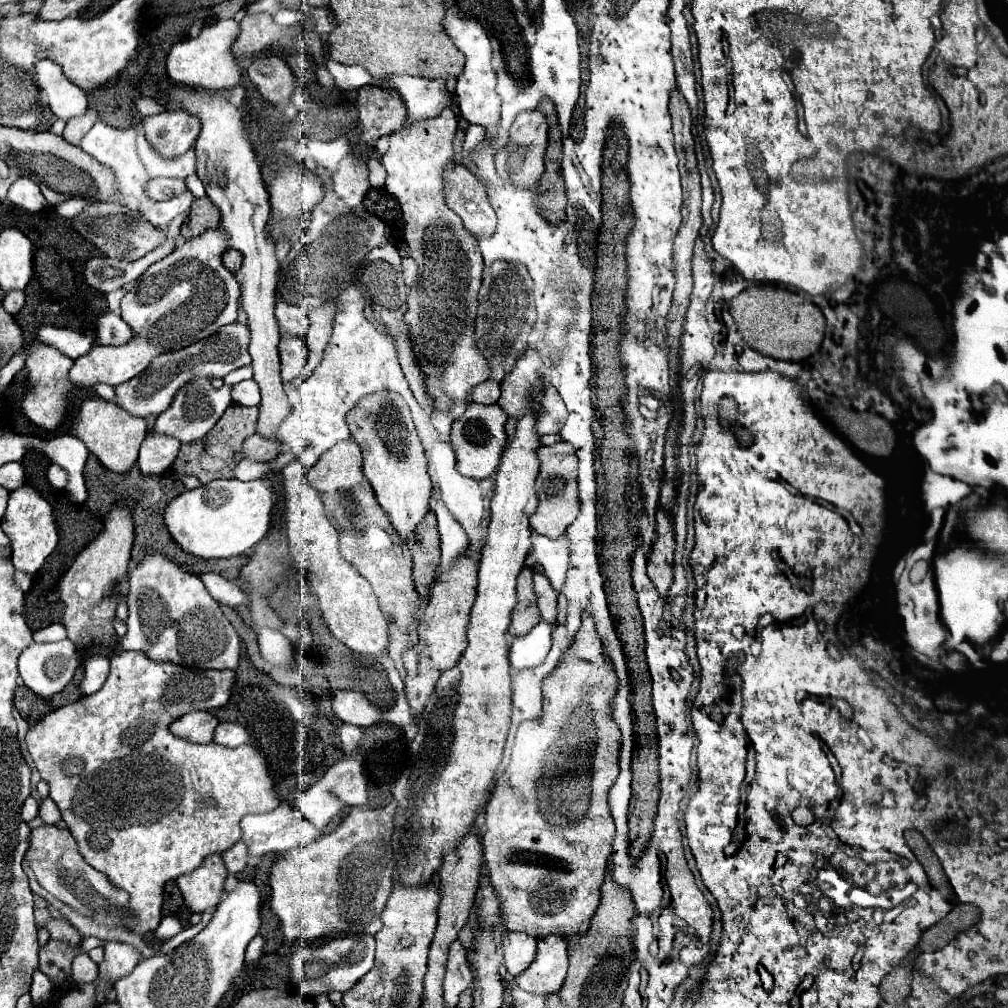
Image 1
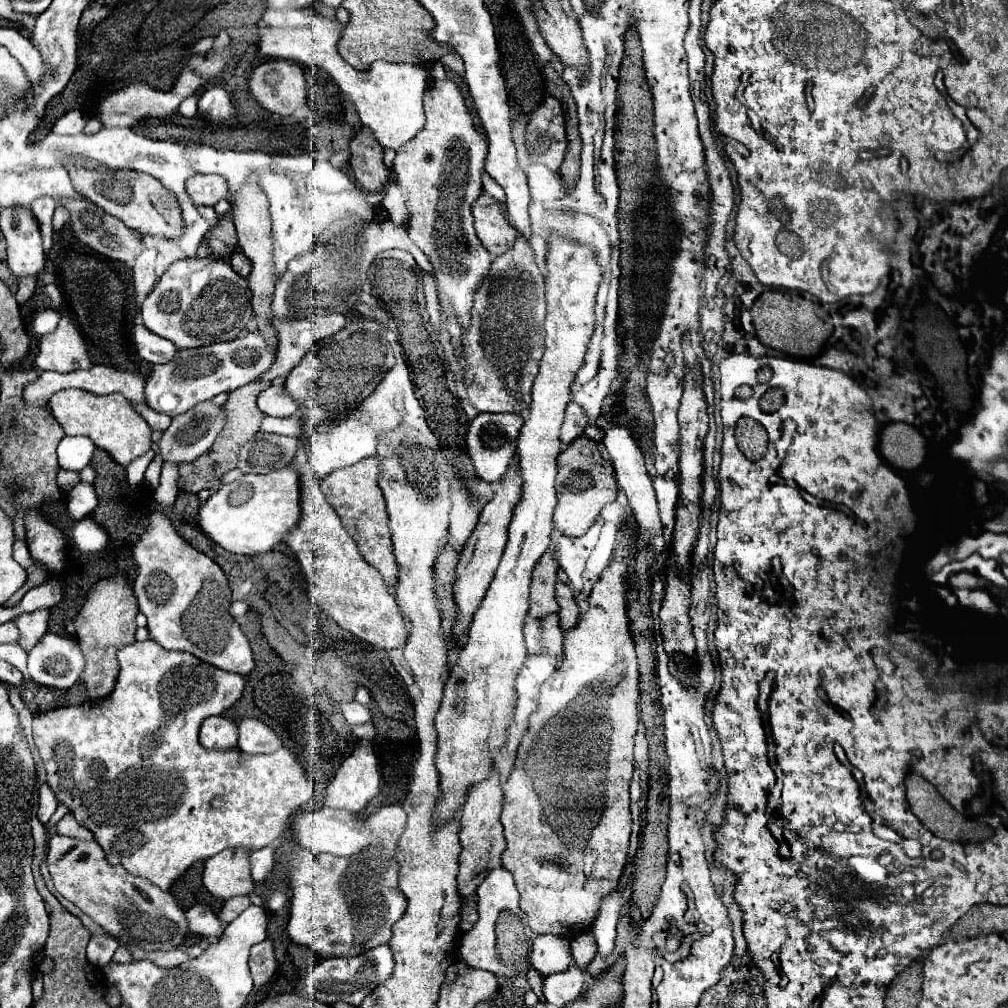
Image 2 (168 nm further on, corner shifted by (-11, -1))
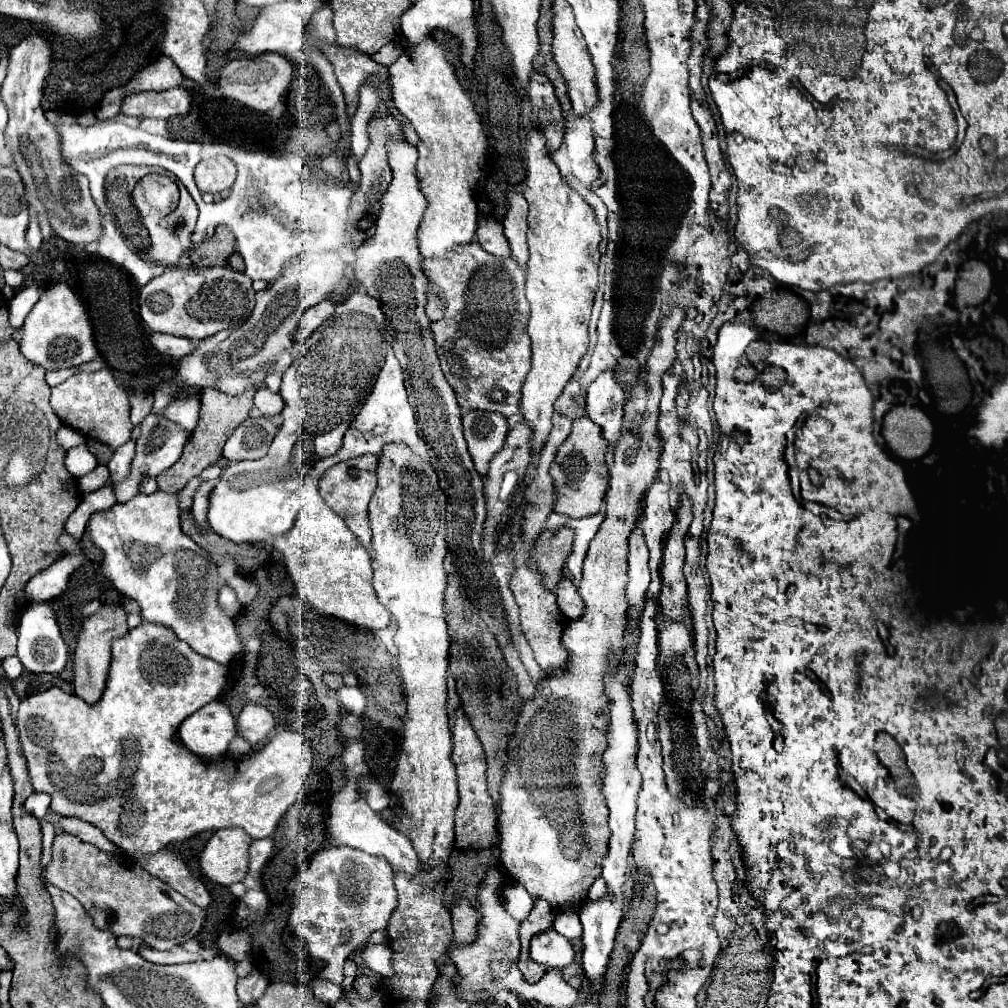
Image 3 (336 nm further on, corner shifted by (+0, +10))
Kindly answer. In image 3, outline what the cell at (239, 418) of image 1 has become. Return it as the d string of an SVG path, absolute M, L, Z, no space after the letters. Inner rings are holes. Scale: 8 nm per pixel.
M204 389L198 427L190 435L180 461L176 461L176 465L172 465L172 469L166 469L164 473L160 473L160 477L156 477L158 489L166 491L166 493L178 493L192 477L198 477L206 467L216 463L222 457L222 447L228 439L228 433L248 417L248 411L252 409L252 397L254 397L254 391L248 391L248 393L244 393L244 397L240 397L240 401L232 401L232 397L228 397L216 389Z

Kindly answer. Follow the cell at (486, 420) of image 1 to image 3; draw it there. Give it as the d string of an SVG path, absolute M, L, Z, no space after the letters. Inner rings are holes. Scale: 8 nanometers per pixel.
M468 411L462 417L462 423L474 467L484 477L490 459L504 445L508 423L504 417L500 417L500 413L488 413L488 411Z

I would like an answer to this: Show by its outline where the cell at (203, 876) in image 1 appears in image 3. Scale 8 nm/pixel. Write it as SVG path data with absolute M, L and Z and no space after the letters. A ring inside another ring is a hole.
M240 827L216 831L200 855L204 875L226 887L242 881L248 873L250 845L252 837Z

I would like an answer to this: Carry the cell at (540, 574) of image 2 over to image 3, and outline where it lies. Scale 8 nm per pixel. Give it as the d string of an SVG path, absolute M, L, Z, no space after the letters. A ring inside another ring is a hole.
M570 527L548 529L540 535L532 559L536 561L544 583L548 583L548 589L554 589L560 583L564 561L572 551L572 541L574 529Z

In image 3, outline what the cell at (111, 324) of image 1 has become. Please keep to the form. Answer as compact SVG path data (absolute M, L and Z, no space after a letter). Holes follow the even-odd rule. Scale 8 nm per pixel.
M154 333L150 337L150 343L154 345L154 349L158 353L164 353L164 355L170 355L170 357L186 357L194 351L194 343L190 339L184 339L184 337L174 337L174 335L160 335L160 333Z

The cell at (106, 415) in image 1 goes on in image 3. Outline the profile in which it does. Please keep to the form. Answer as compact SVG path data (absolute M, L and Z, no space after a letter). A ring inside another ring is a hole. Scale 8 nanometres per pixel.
M102 367L98 371L74 373L64 383L52 387L50 405L64 425L82 431L86 437L98 439L112 449L118 449L120 445L130 441L134 425L130 421L128 393L114 381L114 375L108 367Z

